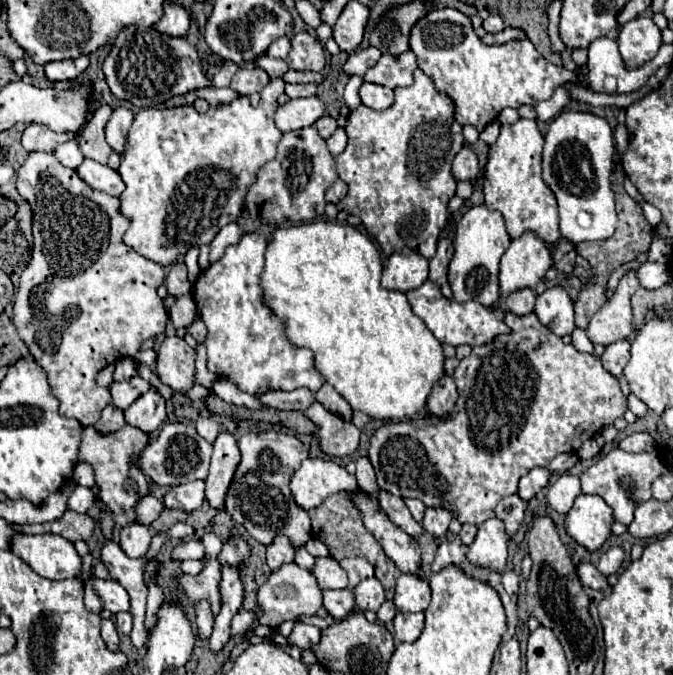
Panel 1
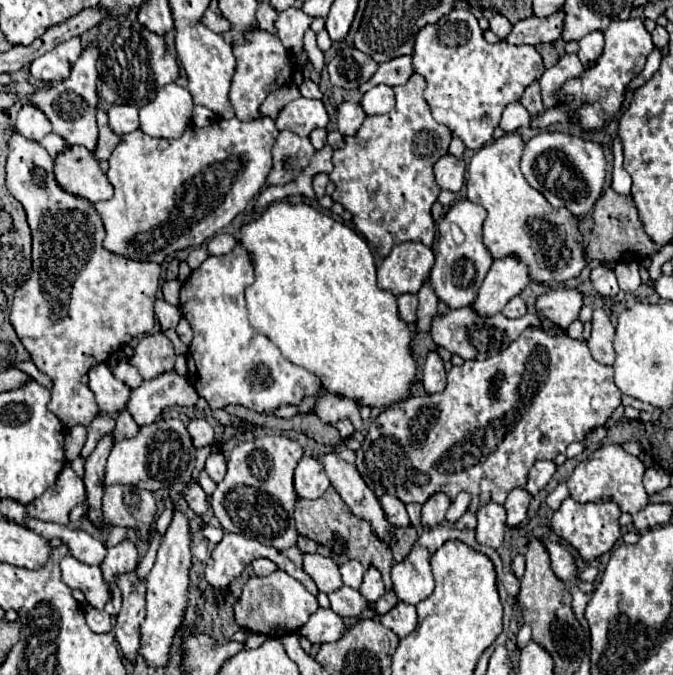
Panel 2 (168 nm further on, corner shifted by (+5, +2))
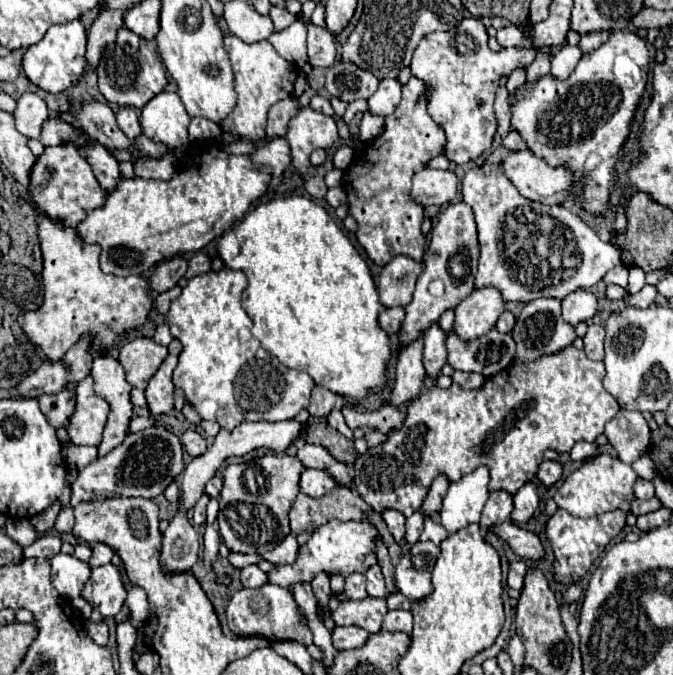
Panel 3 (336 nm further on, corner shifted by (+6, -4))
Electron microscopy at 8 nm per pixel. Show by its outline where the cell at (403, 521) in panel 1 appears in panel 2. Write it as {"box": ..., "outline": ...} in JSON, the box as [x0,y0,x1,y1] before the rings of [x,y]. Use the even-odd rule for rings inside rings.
{"box":[380,494,410,526],"outline":[[[386,494],[380,498],[380,504],[382,504],[382,510],[384,510],[384,514],[392,526],[410,526],[408,512],[406,512],[406,506],[402,500]]]}

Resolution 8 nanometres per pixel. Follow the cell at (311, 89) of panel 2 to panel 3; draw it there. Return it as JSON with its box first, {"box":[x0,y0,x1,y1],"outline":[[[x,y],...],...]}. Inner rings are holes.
{"box":[311,96,333,116],"outline":[[[313,96],[311,98],[311,108],[321,112],[321,114],[327,114],[327,116],[333,116],[333,108],[331,108],[331,102],[323,96]]]}

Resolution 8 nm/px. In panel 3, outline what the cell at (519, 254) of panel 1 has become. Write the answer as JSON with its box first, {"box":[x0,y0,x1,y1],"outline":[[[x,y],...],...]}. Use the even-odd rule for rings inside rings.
{"box":[451,288,505,342],"outline":[[[495,288],[475,290],[455,306],[455,322],[451,332],[465,342],[475,340],[495,326],[503,310],[505,302]]]}

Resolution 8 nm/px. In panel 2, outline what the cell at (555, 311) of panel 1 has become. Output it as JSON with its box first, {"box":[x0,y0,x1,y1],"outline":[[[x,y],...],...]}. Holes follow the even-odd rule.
{"box":[536,288,582,330],"outline":[[[552,288],[540,294],[536,300],[536,310],[540,310],[548,320],[566,330],[582,308],[582,294],[572,288]]]}

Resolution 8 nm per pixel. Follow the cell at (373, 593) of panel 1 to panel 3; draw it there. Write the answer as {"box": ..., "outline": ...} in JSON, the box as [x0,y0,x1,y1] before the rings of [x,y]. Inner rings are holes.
{"box":[367,564,387,598],"outline":[[[375,564],[367,570],[367,594],[373,598],[385,598],[387,596],[387,588],[385,588],[385,580],[381,574],[381,568]]]}

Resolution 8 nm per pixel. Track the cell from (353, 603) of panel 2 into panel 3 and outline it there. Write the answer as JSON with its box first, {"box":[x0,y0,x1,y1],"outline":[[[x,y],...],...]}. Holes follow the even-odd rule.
{"box":[331,598,387,634],"outline":[[[365,598],[365,600],[345,600],[331,614],[337,626],[361,626],[371,634],[379,632],[383,616],[387,614],[385,598]]]}

